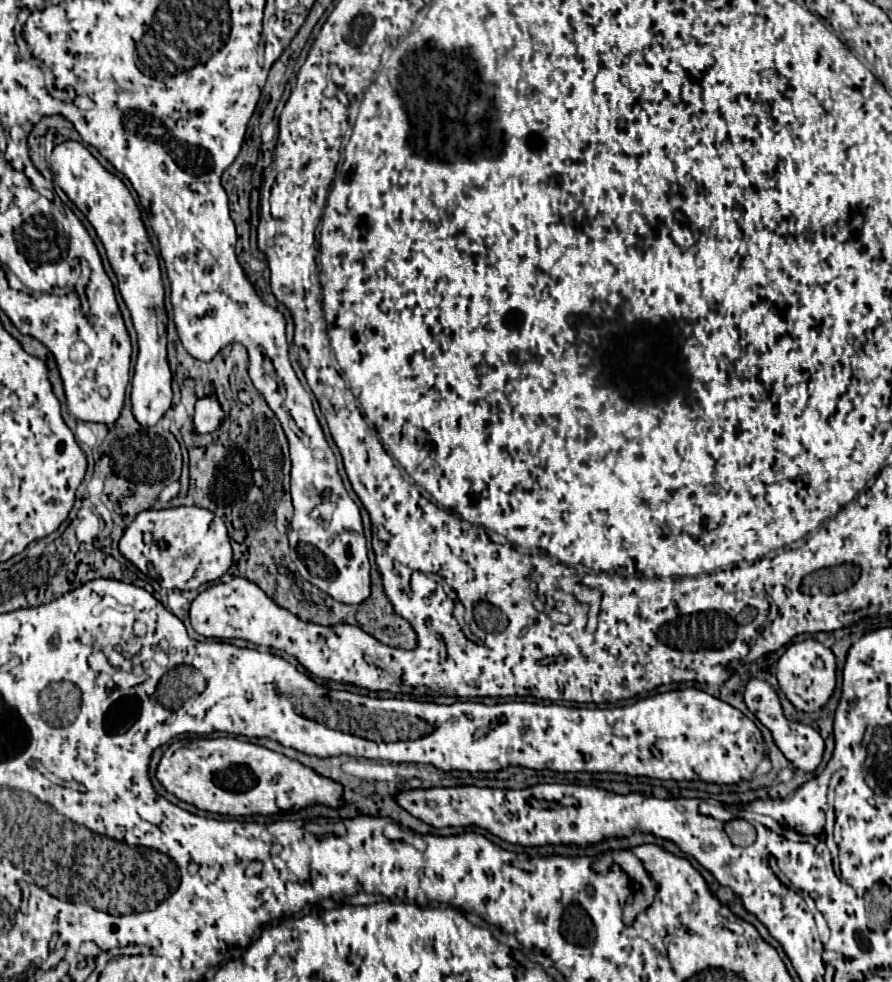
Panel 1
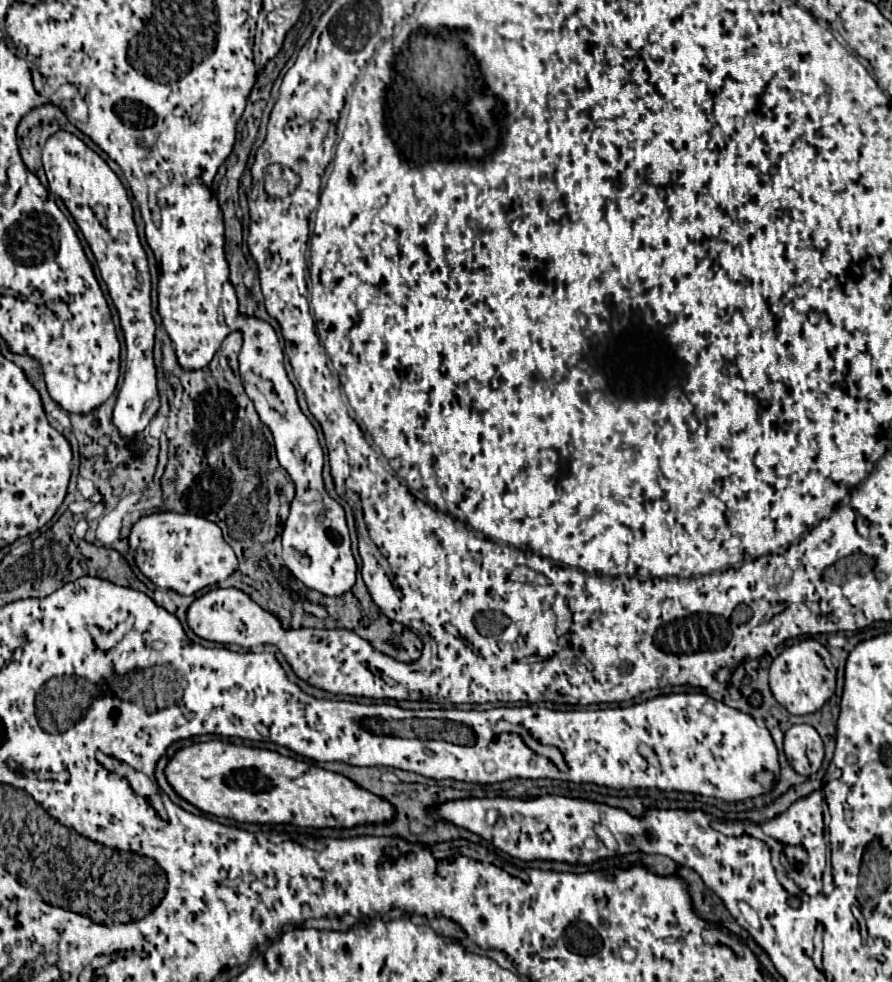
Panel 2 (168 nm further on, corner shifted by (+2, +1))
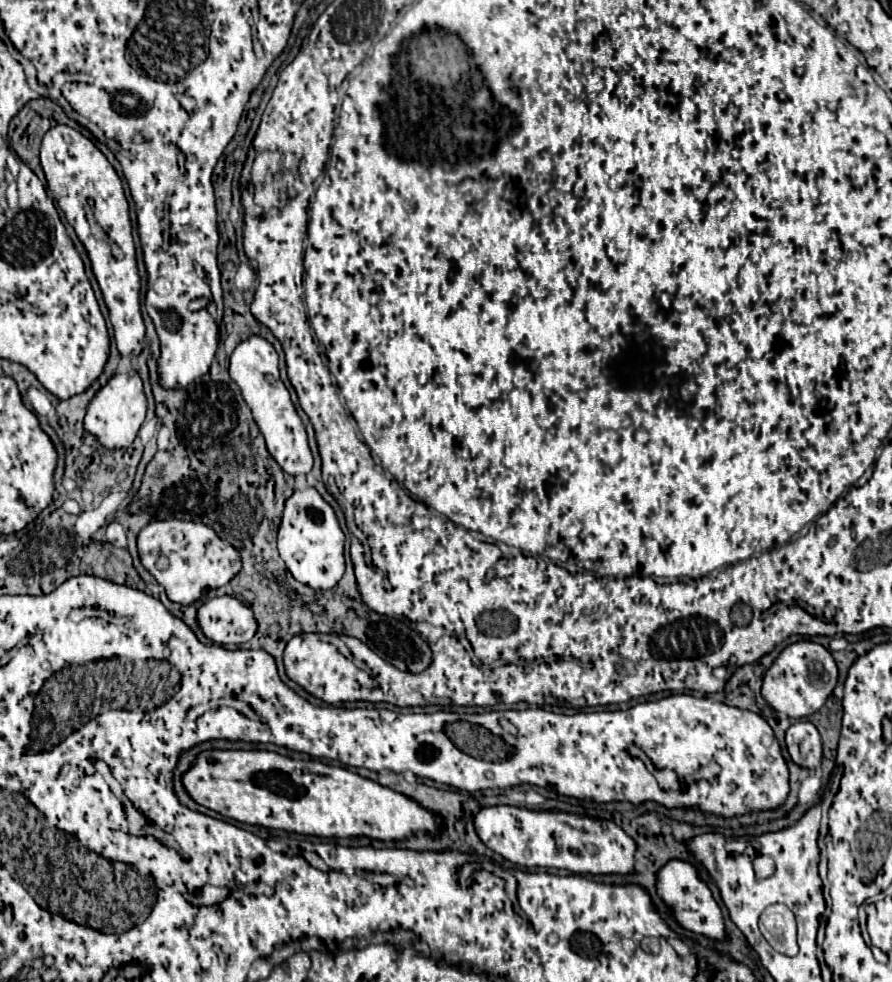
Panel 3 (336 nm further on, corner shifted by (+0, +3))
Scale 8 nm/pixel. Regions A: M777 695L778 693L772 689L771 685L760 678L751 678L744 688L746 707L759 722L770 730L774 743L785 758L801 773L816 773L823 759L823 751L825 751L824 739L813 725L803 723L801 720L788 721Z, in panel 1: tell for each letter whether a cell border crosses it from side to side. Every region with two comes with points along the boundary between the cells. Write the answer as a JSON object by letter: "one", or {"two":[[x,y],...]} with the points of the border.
{"A":"one"}

